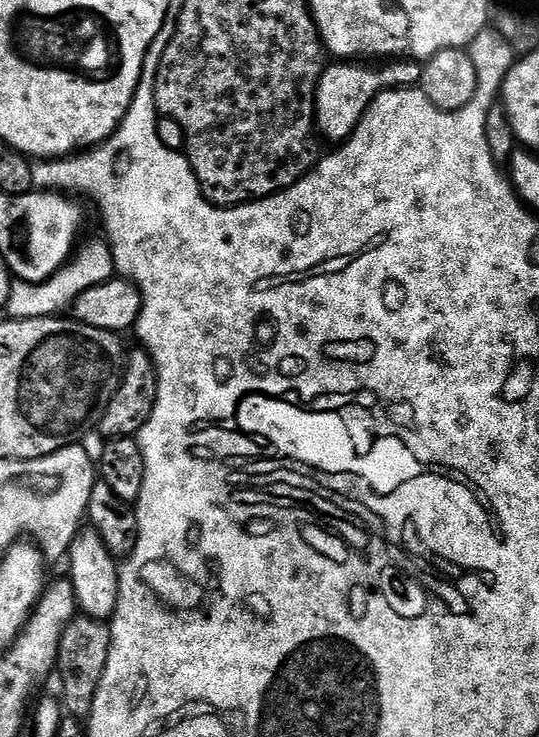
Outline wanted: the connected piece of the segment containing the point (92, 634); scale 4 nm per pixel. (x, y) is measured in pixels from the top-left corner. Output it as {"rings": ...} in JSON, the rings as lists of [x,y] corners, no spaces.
{"rings":[[[76,616],[66,625],[59,644],[57,669],[62,680],[64,696],[62,702],[65,711],[73,719],[86,720],[92,715],[94,694],[105,674],[109,652],[112,648],[111,627],[101,619]]]}

